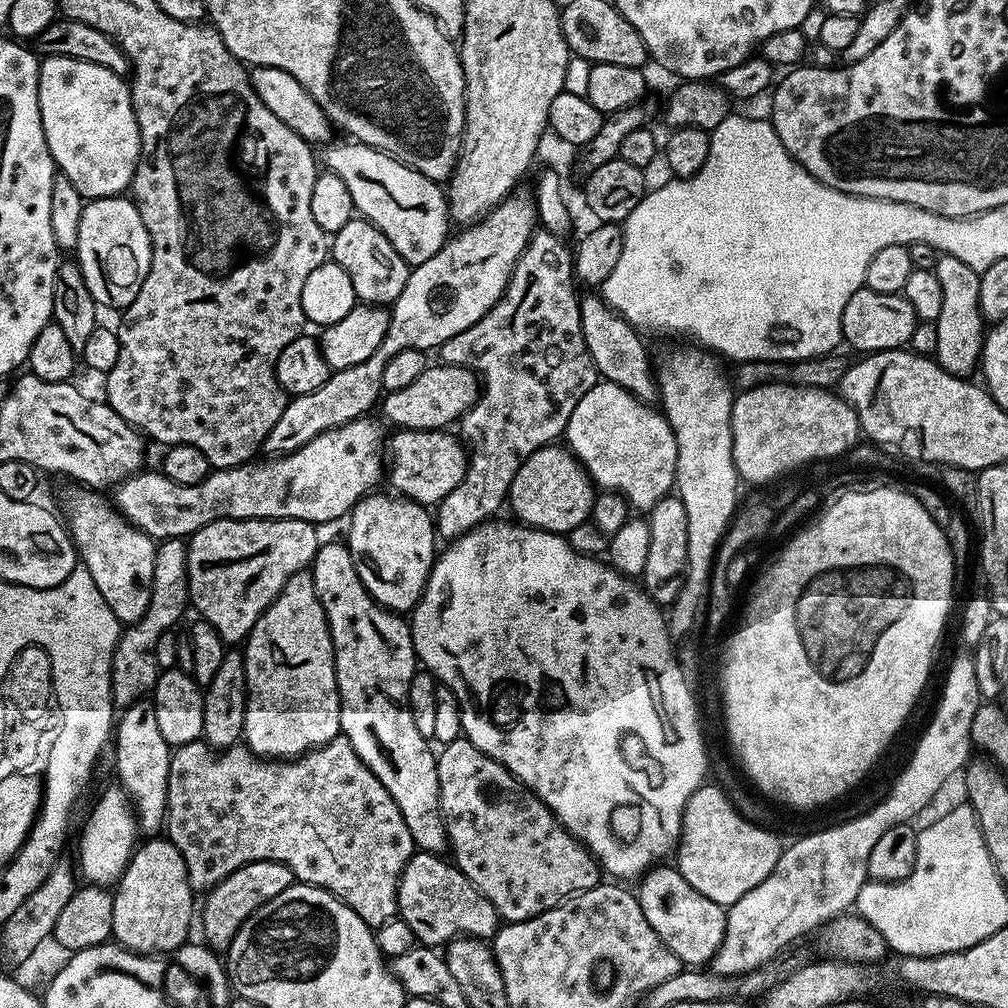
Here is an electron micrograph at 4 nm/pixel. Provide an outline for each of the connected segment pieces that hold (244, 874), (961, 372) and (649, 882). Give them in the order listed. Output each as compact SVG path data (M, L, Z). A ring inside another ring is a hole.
M273 860L250 862L214 885L203 897L204 900L204 936L207 947L213 950L226 950L232 945L232 940L238 930L261 908L270 898L282 894L294 882L292 872L284 864Z
M941 255L936 261L934 269L938 282L942 282L942 310L934 321L937 328L938 344L935 359L953 376L967 377L968 372L975 373L980 363L980 351L984 348L986 335L986 321L980 312L980 299L978 298L978 286L980 285L980 273L970 270L966 262L958 262L958 258L950 258Z
M657 866L649 868L639 881L638 899L646 922L654 926L658 938L666 945L684 966L704 966L711 961L712 955L722 946L726 930L725 909L710 902L675 867Z

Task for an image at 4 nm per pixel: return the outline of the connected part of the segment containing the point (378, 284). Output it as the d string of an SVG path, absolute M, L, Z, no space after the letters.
M353 218L342 226L330 240L331 263L342 266L346 270L350 282L354 285L354 294L361 304L378 304L390 306L402 294L406 287L406 278L410 271L410 265L390 246L390 238L378 230L370 221L363 218Z

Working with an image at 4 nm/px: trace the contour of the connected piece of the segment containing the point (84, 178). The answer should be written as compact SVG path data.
M44 56L40 61L38 102L42 114L42 130L46 134L46 146L50 146L50 154L54 158L59 175L66 177L70 182L74 182L74 190L78 190L80 195L88 200L97 200L107 196L118 196L131 189L132 179L140 161L140 127L136 121L134 106L132 105L132 93L125 77L106 70L106 66L94 66L94 62L82 62L78 58L66 58L65 56Z

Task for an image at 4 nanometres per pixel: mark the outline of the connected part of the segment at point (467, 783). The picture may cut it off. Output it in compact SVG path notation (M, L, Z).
M463 738L443 745L436 758L436 769L440 787L440 813L444 816L448 831L451 859L460 872L470 878L472 885L492 903L501 921L529 920L601 883L602 869L588 847L575 840L558 822L556 815L514 774L510 774L510 770L494 762L494 758L482 754L478 746Z

